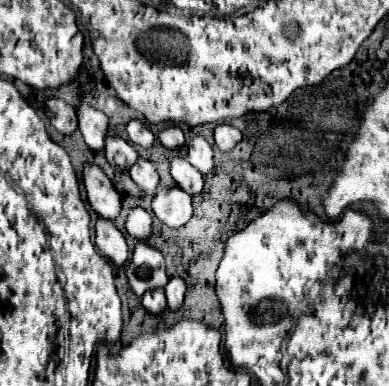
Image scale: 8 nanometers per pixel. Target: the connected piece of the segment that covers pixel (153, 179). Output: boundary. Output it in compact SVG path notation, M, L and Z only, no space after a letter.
M139 157L139 159L131 165L129 175L131 175L131 179L133 179L143 191L155 191L157 185L159 185L159 175L157 175L153 163L147 161L147 159L143 159L143 157Z

